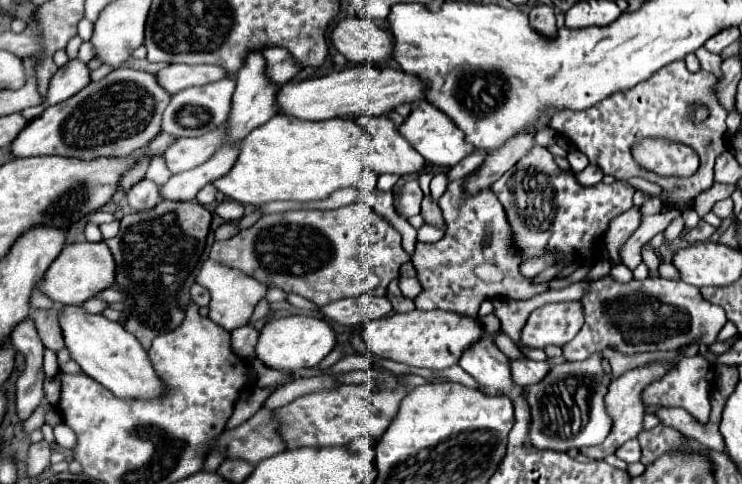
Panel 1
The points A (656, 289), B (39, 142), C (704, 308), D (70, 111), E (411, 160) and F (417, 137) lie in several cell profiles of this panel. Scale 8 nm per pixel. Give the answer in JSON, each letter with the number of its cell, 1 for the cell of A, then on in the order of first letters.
{"A":1,"B":2,"C":1,"D":2,"E":3,"F":4}

